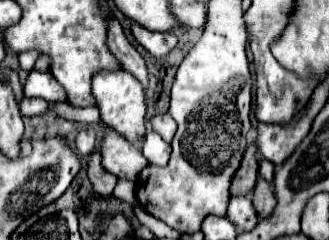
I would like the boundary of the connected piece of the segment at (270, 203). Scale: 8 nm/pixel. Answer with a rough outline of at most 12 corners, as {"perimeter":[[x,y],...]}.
{"perimeter":[[264,177],[254,187],[254,207],[260,219],[276,207],[274,191]]}

